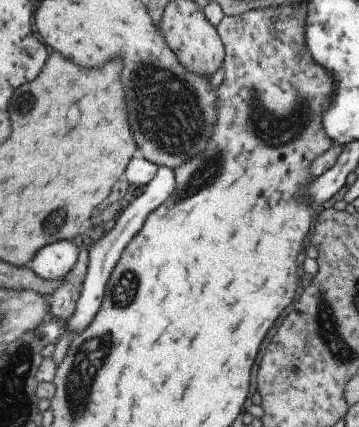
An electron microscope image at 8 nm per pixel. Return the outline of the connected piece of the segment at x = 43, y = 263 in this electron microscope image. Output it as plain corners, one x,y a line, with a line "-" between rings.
57,240
38,251
27,267
46,280
63,280
73,269
79,248
71,240

